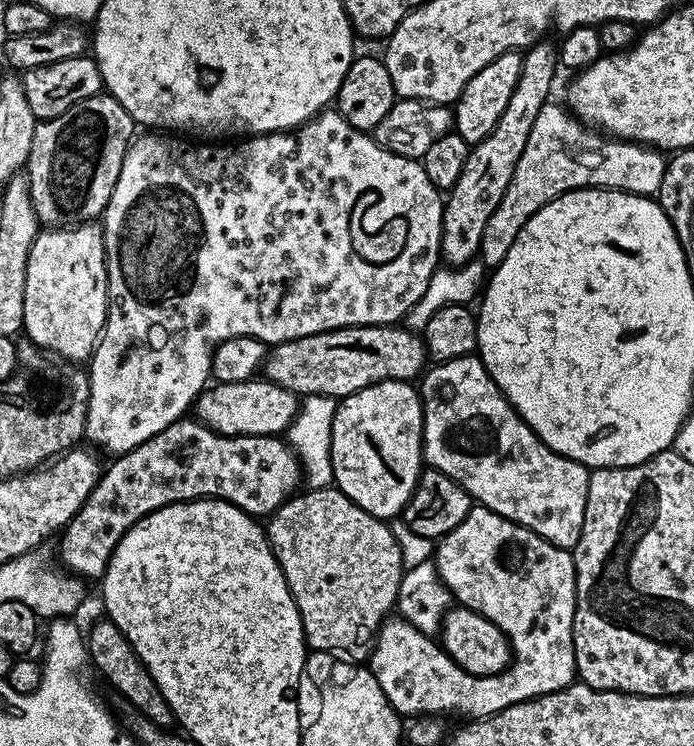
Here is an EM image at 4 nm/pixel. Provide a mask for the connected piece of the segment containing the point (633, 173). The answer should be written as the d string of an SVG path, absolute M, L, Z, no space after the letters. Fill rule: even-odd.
M549 102L538 110L522 158L518 158L518 166L514 166L514 178L510 178L510 186L506 186L506 194L502 194L502 202L498 202L498 210L490 214L490 222L486 222L486 230L482 230L478 259L485 269L500 265L502 258L506 258L506 250L514 246L518 230L522 230L546 202L575 188L617 188L620 192L649 198L659 193L666 167L663 151L630 140L609 138L580 123L563 103L560 104Z

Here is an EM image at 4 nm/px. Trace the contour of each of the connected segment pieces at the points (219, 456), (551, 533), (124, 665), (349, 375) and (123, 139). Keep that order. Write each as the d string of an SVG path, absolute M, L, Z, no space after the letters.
M195 418L175 420L173 424L166 426L166 430L154 434L154 438L150 438L142 446L117 455L113 460L116 461L109 468L107 465L103 469L100 481L94 486L76 517L64 525L59 537L59 563L69 573L80 578L103 577L108 568L108 560L116 549L116 543L143 516L149 516L154 510L165 508L168 504L211 498L238 506L253 518L268 518L301 487L299 484L302 484L300 457L280 436L223 436Z
M473 354L446 360L432 366L432 369L430 368L423 373L422 379L424 378L424 381L418 384L420 405L424 407L424 458L427 467L437 468L442 474L446 474L454 482L461 484L471 494L473 501L477 505L494 510L499 516L505 516L507 520L513 520L513 522L520 524L523 528L528 528L534 534L538 534L543 540L549 540L556 548L567 548L569 550L575 548L578 538L582 534L582 522L586 514L589 469L576 460L560 456L554 450L550 450L550 446L546 446L536 437L536 431L517 414L515 408L512 407L512 403L500 393L499 386L490 378L490 374L486 370L486 366L480 361L479 355Z
M101 618L92 629L86 632L86 647L88 650L88 660L104 675L104 680L119 694L127 700L132 707L136 708L146 718L150 718L159 728L171 729L174 724L174 717L166 698L162 698L162 690L154 682L154 678L146 670L146 666L138 658L134 646L118 630L118 626L112 620Z
M369 324L336 328L273 345L265 355L262 374L302 398L330 396L341 400L379 381L411 381L423 371L426 361L423 339L415 331L398 324Z
M107 94L79 100L66 110L66 114L37 123L26 175L30 198L41 225L71 228L99 221L103 217L114 194L128 145L134 139L132 128L132 115Z

